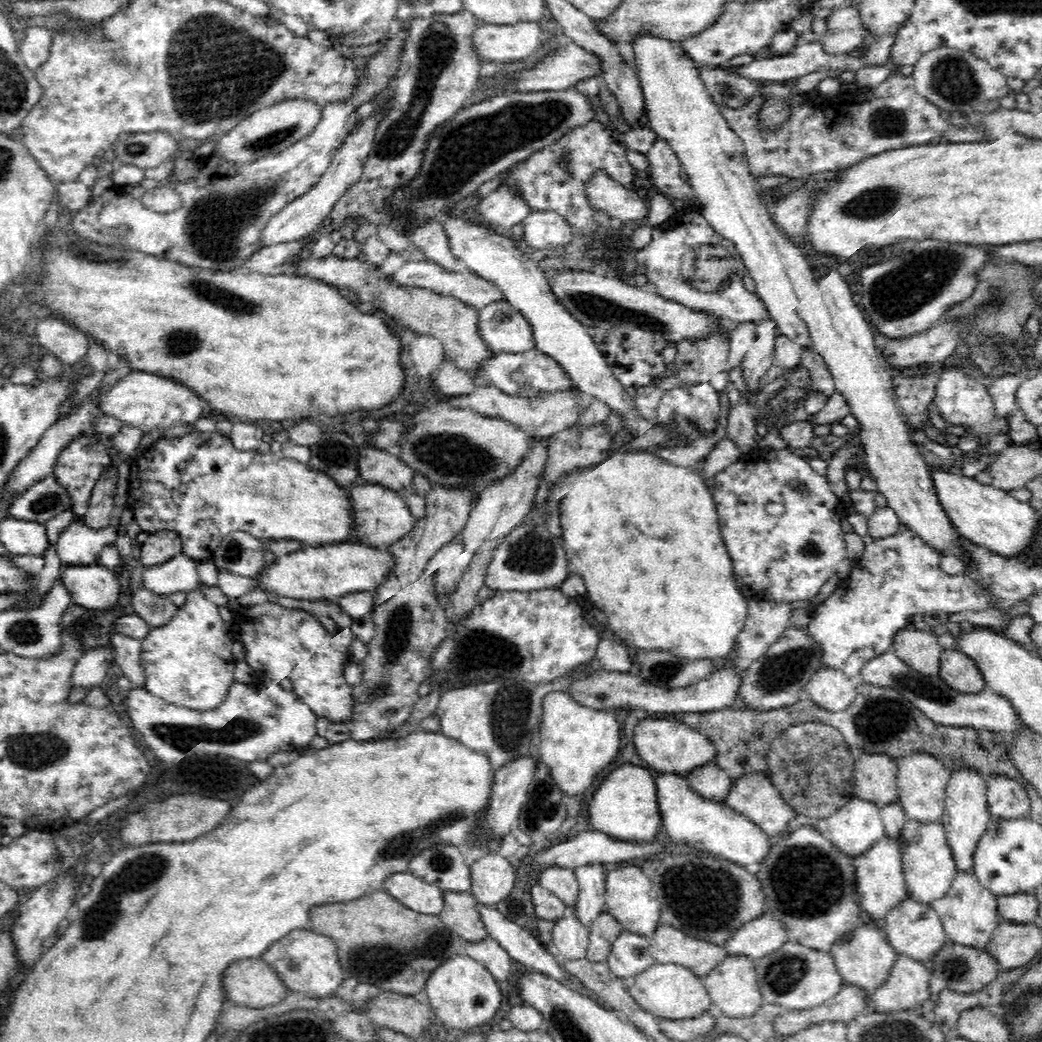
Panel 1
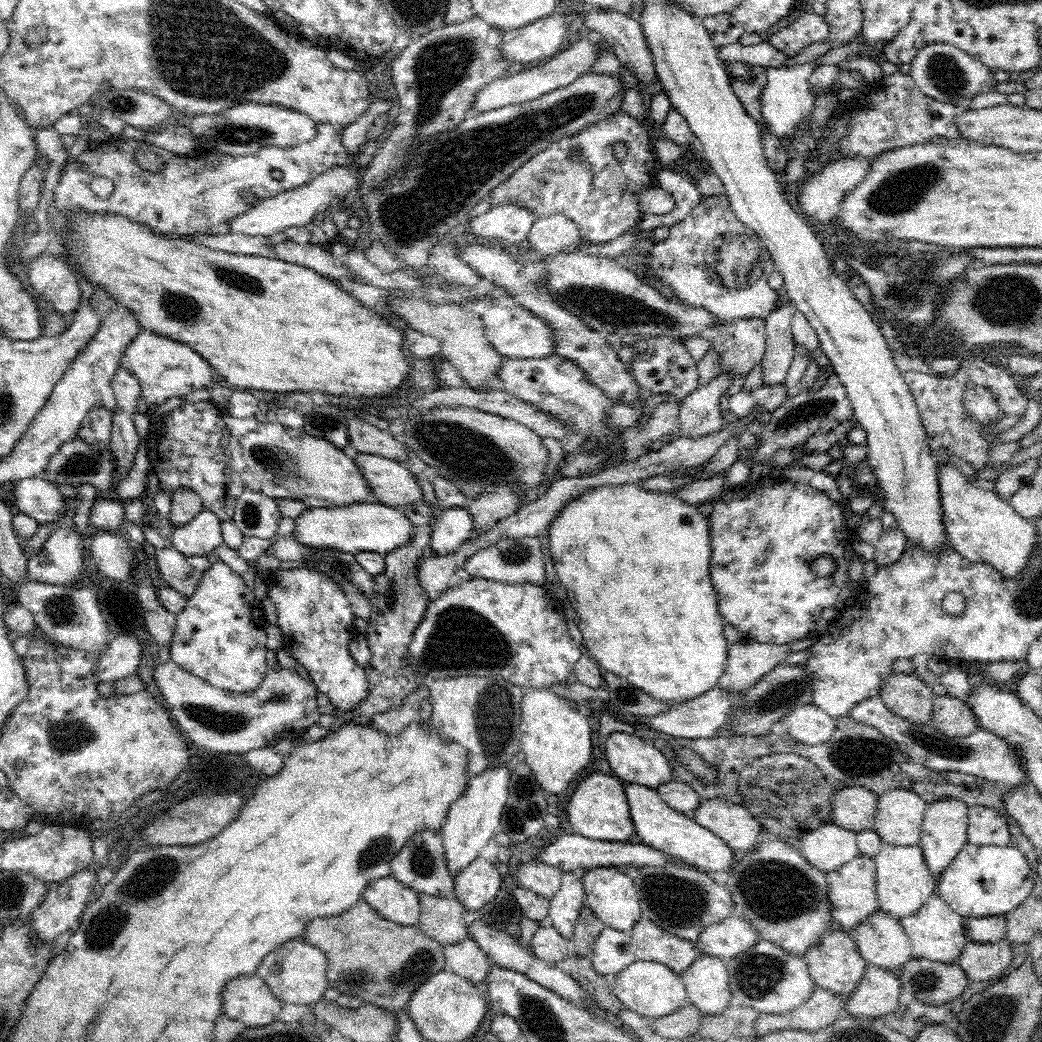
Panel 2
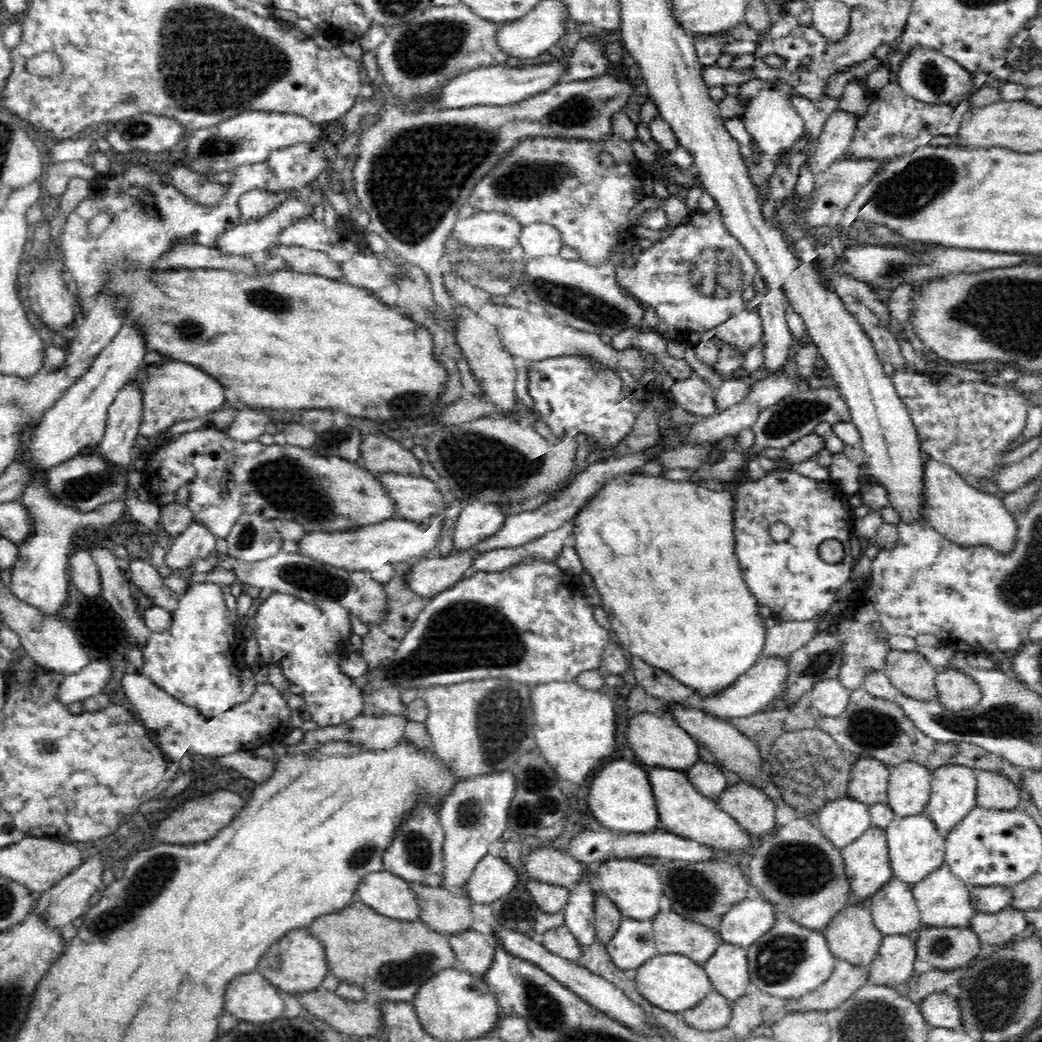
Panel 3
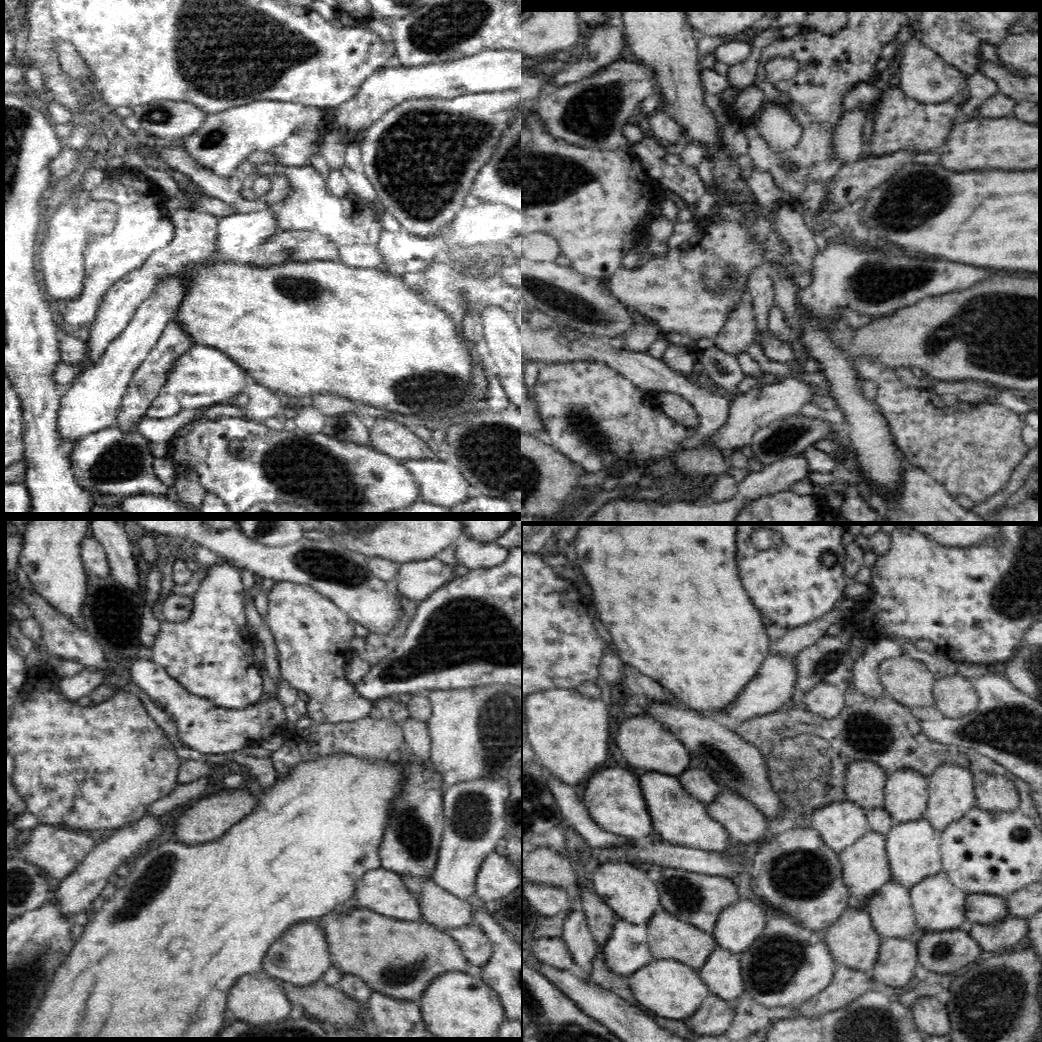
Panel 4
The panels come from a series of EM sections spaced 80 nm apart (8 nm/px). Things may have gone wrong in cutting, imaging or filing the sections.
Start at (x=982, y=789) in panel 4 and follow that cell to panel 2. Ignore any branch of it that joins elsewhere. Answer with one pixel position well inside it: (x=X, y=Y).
(x=986, y=827)

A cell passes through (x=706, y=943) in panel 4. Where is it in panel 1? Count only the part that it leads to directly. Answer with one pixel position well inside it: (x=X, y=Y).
(x=670, y=946)

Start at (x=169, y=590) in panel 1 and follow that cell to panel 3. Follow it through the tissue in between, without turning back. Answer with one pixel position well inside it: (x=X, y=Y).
(x=197, y=543)

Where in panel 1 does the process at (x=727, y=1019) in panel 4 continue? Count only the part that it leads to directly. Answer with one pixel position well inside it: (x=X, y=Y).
(x=684, y=1030)

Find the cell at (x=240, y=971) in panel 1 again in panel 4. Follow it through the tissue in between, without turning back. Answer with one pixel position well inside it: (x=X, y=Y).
(x=257, y=998)

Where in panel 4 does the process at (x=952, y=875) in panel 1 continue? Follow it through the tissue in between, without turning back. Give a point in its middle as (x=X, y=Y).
(x=914, y=854)

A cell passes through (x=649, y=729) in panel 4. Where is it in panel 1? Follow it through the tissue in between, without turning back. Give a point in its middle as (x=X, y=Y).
(x=669, y=747)

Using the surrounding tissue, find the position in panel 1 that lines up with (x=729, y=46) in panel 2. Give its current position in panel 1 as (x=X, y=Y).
(x=716, y=64)

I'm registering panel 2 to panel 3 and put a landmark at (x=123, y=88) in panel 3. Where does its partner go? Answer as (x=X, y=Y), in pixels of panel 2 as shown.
(x=116, y=63)

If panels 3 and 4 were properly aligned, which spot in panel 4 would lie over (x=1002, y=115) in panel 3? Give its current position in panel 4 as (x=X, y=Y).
(x=990, y=133)

